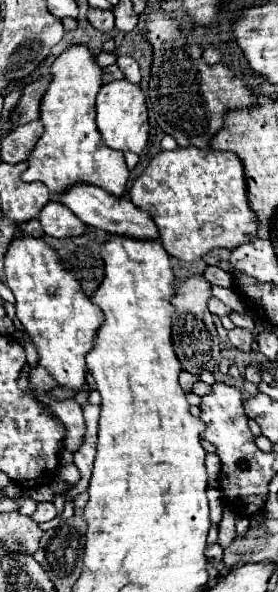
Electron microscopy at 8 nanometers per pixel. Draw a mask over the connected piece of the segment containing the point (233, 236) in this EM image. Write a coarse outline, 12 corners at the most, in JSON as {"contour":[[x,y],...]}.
{"contour":[[160,151],[130,201],[168,255],[256,233],[236,153]]}

